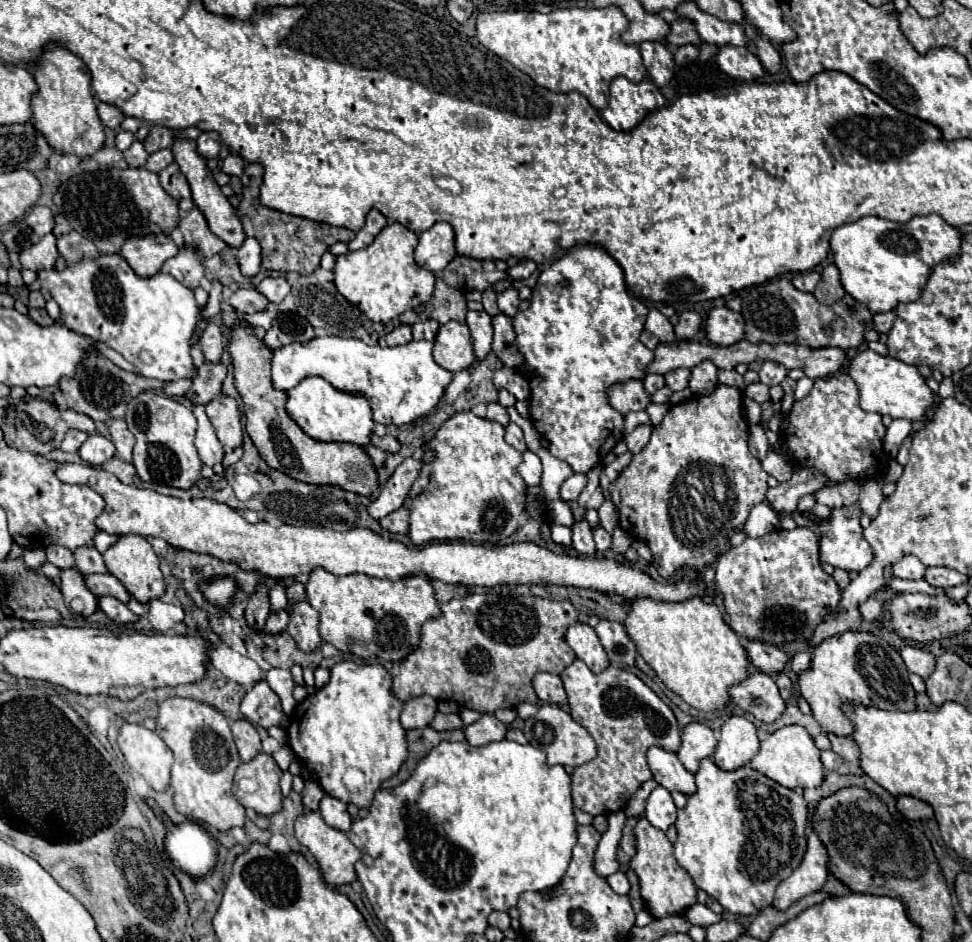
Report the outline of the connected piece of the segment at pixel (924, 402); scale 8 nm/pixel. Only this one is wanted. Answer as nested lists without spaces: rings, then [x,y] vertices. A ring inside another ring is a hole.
[[[871,349],[857,353],[849,363],[849,375],[859,387],[859,401],[865,411],[891,415],[893,419],[921,421],[933,405],[937,393],[929,389],[925,379],[919,375],[915,365],[907,365],[893,357],[883,357]]]

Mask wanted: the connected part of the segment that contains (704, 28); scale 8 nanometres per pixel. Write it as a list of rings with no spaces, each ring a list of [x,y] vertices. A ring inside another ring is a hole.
[[[693,1],[681,3],[677,7],[677,13],[681,17],[687,17],[687,19],[693,21],[697,33],[701,35],[701,39],[705,43],[713,43],[717,47],[735,45],[735,47],[749,47],[749,49],[753,49],[753,41],[745,35],[743,23],[721,21],[721,19],[709,15],[709,13],[699,11],[699,7]]]

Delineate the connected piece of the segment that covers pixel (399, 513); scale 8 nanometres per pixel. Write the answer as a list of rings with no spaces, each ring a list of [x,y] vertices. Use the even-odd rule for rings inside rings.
[[[401,507],[401,509],[389,513],[387,517],[379,519],[379,525],[381,525],[381,529],[385,529],[389,533],[401,533],[401,535],[405,535],[407,529],[409,529],[409,513],[407,513],[407,509]]]

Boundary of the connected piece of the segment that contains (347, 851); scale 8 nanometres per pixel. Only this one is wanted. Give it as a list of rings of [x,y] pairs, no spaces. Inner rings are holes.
[[[305,811],[295,821],[295,837],[297,837],[299,843],[303,843],[313,853],[327,885],[339,887],[339,885],[349,885],[353,879],[357,879],[353,865],[359,859],[363,859],[363,853],[349,841],[349,837],[343,831],[337,831],[337,829],[329,827],[317,811]]]

